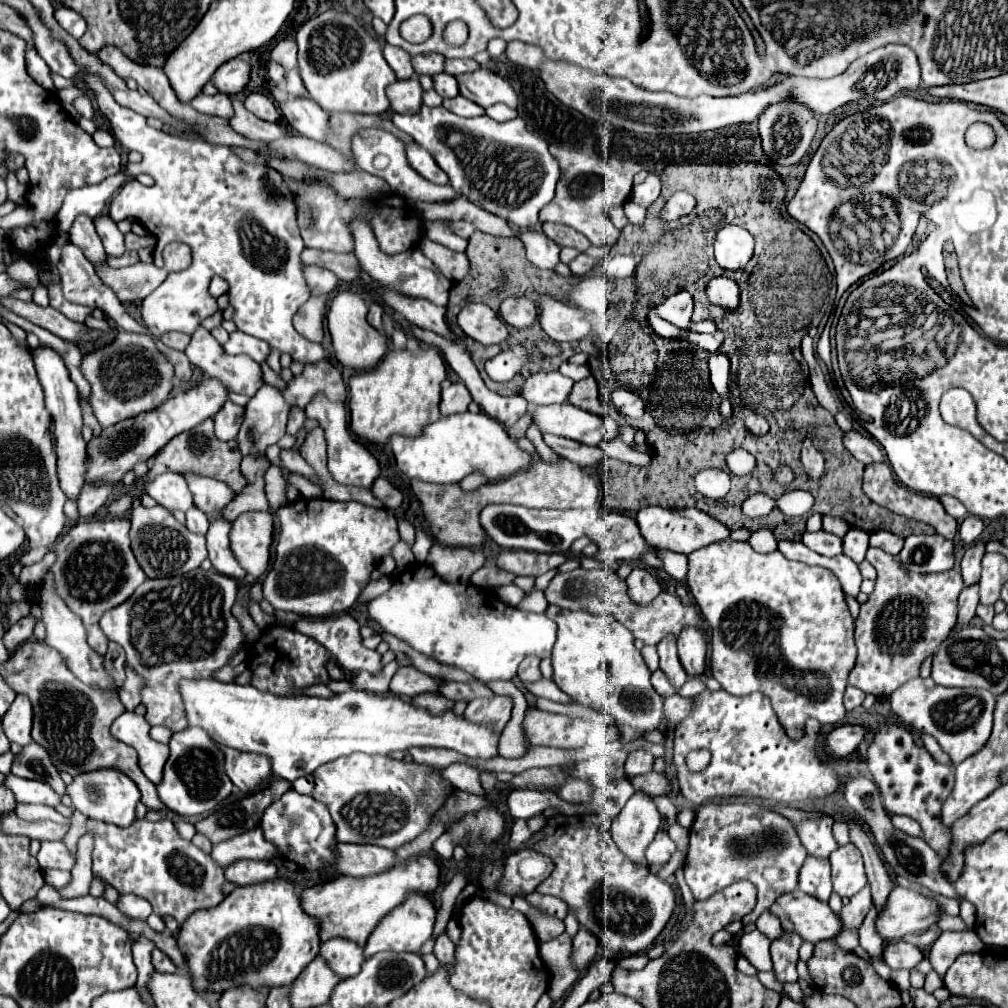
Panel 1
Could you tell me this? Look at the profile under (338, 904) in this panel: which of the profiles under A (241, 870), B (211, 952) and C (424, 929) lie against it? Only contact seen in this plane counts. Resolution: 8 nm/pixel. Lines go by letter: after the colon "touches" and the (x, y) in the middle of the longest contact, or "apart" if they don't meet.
A: apart
B: touches (311, 916)
C: touches (389, 912)

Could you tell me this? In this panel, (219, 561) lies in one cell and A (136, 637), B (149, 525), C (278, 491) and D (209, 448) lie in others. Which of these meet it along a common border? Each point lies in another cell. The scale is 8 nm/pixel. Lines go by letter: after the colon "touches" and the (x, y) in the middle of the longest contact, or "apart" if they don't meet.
A: touches (225, 575)
B: touches (206, 547)
C: apart
D: apart

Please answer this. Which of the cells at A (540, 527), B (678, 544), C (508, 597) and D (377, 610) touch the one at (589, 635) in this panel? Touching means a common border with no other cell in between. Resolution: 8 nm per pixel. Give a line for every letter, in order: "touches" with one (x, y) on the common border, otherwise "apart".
A: apart
B: apart
C: apart
D: touches (556, 631)

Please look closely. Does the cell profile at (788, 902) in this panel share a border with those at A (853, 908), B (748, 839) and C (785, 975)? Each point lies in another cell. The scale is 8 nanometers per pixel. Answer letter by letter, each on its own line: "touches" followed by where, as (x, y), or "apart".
A: touches (842, 921)
B: touches (781, 895)
C: touches (794, 932)

